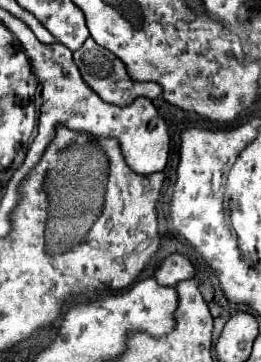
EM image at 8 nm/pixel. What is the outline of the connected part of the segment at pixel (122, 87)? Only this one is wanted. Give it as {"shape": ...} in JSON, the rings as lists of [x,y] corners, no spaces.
{"shape":[[[91,37],[81,45],[81,49],[77,49],[73,53],[73,59],[75,59],[75,65],[79,67],[81,71],[81,77],[83,81],[107,103],[113,103],[113,105],[119,105],[119,107],[125,107],[129,103],[133,103],[137,97],[147,97],[147,99],[157,99],[163,95],[163,89],[161,85],[157,83],[141,83],[141,81],[133,81],[129,75],[127,75],[127,69],[123,65],[123,61],[119,57],[115,57],[111,51],[105,51],[105,47],[99,47]]]}

